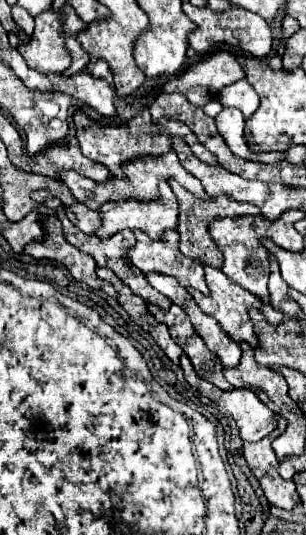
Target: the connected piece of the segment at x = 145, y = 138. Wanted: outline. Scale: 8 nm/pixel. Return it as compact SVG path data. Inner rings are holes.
M143 111L141 115L133 117L127 125L115 125L115 127L105 127L105 125L99 125L95 123L93 119L89 119L87 115L83 113L75 113L73 115L73 121L75 121L75 129L77 129L77 139L79 139L79 147L83 151L85 157L89 157L91 161L95 163L101 163L105 165L113 177L117 179L127 179L125 171L123 171L123 163L127 161L133 161L133 159L141 159L141 157L159 157L159 155L165 155L169 153L173 147L173 135L179 135L183 137L183 141L191 147L191 151L205 163L211 163L211 165L217 165L217 159L215 155L211 155L211 151L207 151L197 139L195 135L189 131L189 127L181 121L175 121L175 119L169 119L169 129L163 125L163 123L153 123L151 117L149 117L149 111Z

